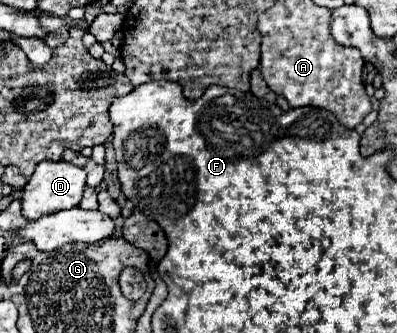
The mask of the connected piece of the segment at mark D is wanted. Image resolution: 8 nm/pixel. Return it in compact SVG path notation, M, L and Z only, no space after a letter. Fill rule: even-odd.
M41 161L35 167L35 173L29 177L27 185L23 187L23 197L21 197L21 205L23 205L23 217L27 221L37 219L37 215L45 215L51 211L59 211L59 209L71 209L77 207L83 195L83 187L85 187L85 177L87 173L77 167L71 165L67 161Z

